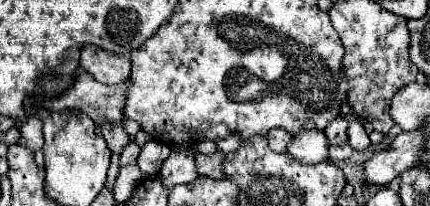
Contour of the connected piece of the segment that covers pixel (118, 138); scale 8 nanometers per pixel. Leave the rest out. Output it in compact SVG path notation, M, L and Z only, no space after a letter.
M114 126L114 130L100 130L100 134L104 136L108 148L114 154L122 154L122 150L126 148L126 144L130 144L130 138L128 138L128 134L124 132L122 126Z

